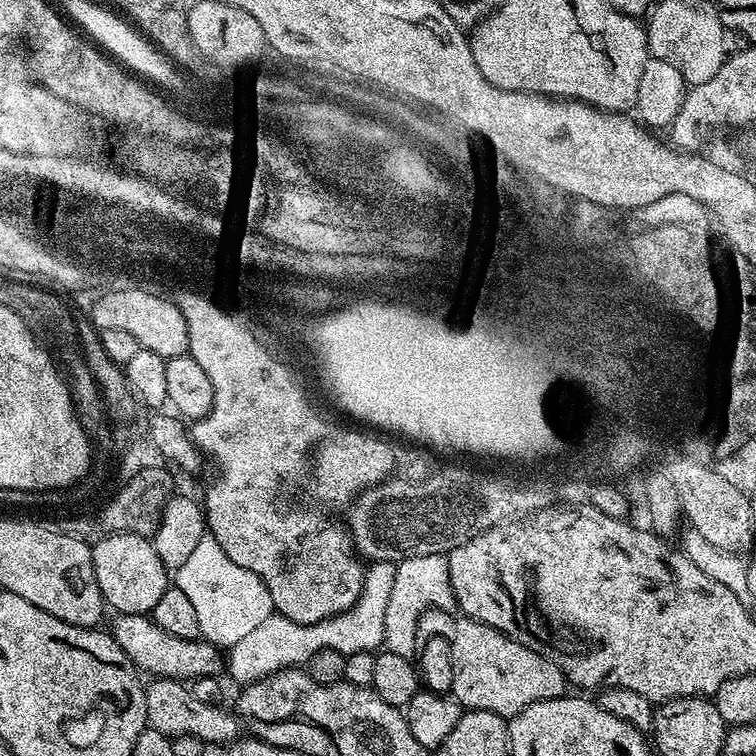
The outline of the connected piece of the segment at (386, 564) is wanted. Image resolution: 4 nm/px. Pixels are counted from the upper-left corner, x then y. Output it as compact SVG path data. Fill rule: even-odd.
M390 560L373 563L367 569L362 594L352 608L317 624L290 622L290 618L274 614L255 630L250 630L242 642L226 652L226 672L237 680L237 685L253 684L267 676L273 676L284 668L298 668L307 665L320 650L336 650L342 655L359 652L376 652L384 642L384 627L388 604L392 601L392 587L396 564Z

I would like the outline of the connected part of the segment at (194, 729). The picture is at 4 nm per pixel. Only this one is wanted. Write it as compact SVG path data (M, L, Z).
M156 678L145 687L146 718L148 727L158 730L163 736L175 738L177 736L193 736L204 741L205 745L231 744L242 732L242 724L235 715L224 709L224 706L198 702L194 698L191 687L179 680Z

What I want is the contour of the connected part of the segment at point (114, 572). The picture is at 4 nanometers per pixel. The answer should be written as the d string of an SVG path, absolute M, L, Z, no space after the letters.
M113 532L91 545L94 574L104 595L105 605L113 613L126 616L142 616L158 606L158 598L170 587L170 572L151 539L133 532Z

